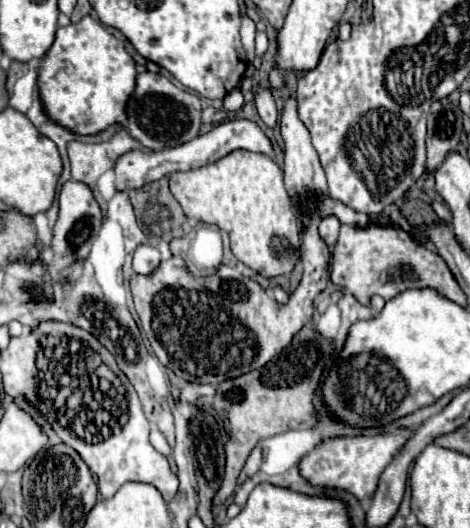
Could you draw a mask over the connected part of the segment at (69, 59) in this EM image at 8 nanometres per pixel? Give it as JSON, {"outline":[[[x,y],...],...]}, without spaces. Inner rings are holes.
{"outline":[[[84,16],[76,24],[68,24],[56,30],[56,40],[52,48],[46,52],[38,66],[38,88],[48,116],[60,126],[70,128],[76,134],[96,134],[110,124],[126,120],[126,102],[134,90],[136,68],[132,56],[124,50],[124,44],[114,38],[100,22]]]}

